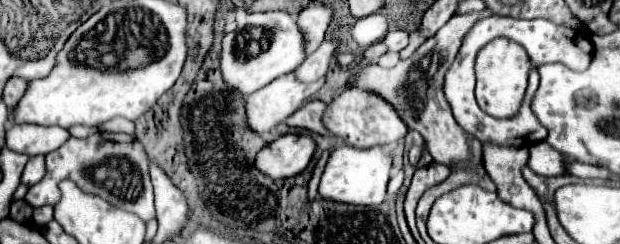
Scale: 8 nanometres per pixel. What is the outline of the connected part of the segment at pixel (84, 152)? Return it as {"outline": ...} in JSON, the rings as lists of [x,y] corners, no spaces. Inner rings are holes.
{"outline":[[[100,132],[92,134],[88,138],[72,138],[62,144],[56,152],[46,154],[46,174],[40,182],[28,188],[26,202],[32,208],[50,204],[54,206],[60,200],[58,184],[62,180],[72,180],[82,192],[102,196],[102,200],[108,200],[110,204],[138,214],[144,222],[150,222],[156,218],[154,208],[154,190],[150,182],[150,164],[144,152],[142,142],[136,136],[130,134],[114,134],[114,132]],[[132,174],[132,182],[130,182]]]}

